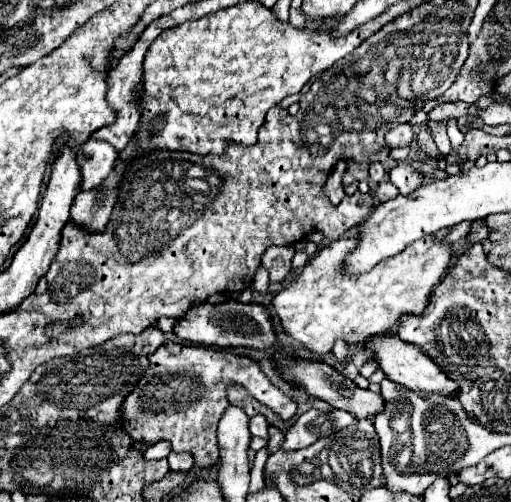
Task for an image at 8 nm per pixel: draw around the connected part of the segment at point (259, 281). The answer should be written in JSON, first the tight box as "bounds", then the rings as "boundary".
{"bounds":[252,266,270,294],"boundary":[[[260,266],[256,271],[252,286],[255,289],[255,291],[262,294],[266,294],[268,293],[269,284],[270,280],[268,271],[262,268],[262,266]]]}

